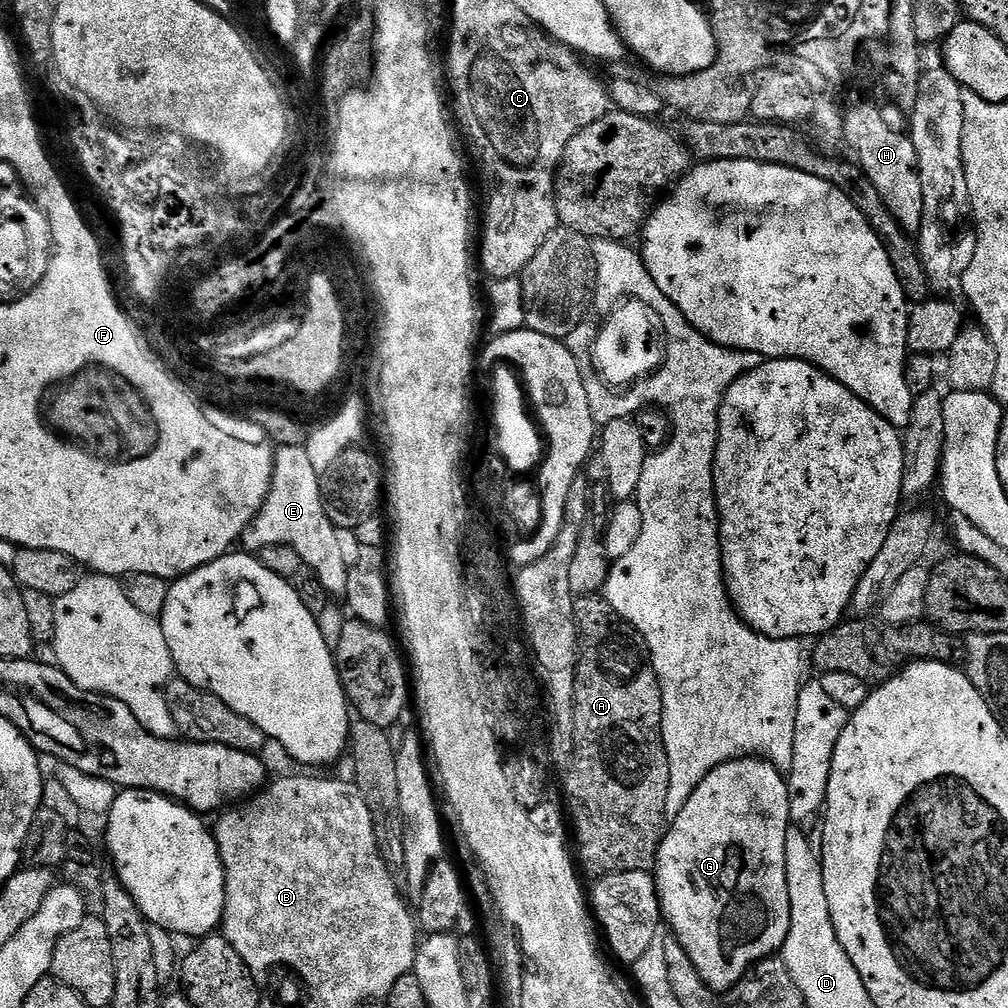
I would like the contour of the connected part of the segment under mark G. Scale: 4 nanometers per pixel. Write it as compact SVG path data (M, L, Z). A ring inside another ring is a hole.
M745 758L742 760L728 760L722 766L710 770L702 782L690 794L686 806L682 806L682 814L667 825L664 840L658 850L658 858L654 869L656 893L660 899L660 910L663 919L670 927L671 935L678 938L682 950L694 962L694 970L706 982L706 986L717 994L727 993L737 987L740 981L756 967L762 960L769 959L773 954L779 953L784 947L788 931L790 930L790 896L786 886L786 834L793 823L790 814L790 798L788 797L788 781L781 769L775 768L767 760L759 758Z

